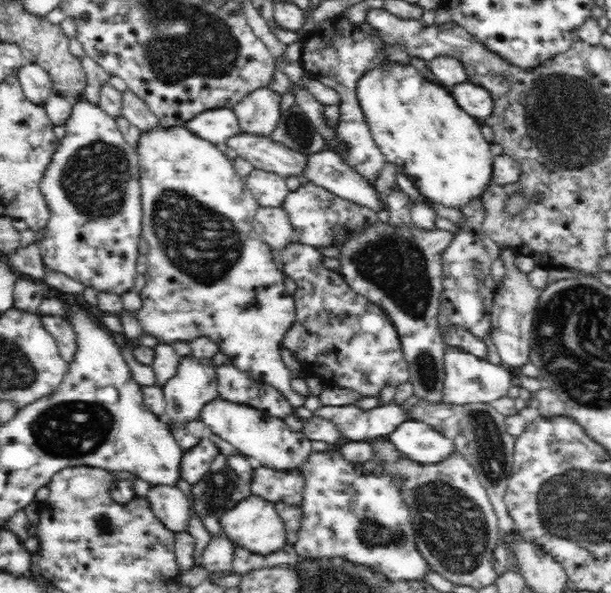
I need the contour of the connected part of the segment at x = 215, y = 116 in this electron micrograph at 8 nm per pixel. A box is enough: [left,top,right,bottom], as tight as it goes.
[185,106,242,146]

